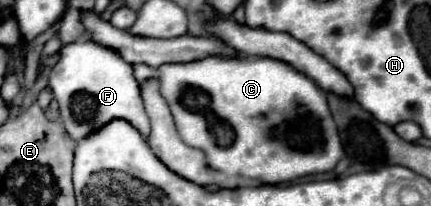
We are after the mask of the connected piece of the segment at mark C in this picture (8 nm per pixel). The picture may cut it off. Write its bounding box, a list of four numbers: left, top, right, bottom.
[159,57,343,183]

